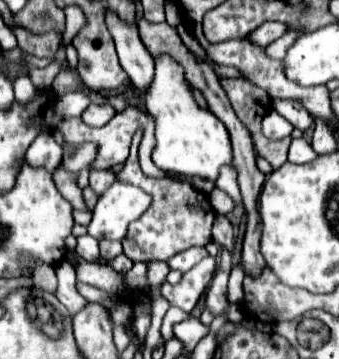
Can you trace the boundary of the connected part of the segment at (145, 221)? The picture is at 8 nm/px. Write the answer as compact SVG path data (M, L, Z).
M138 128L138 132L134 134L132 146L130 146L130 156L124 164L124 170L116 172L116 180L134 184L134 186L142 188L144 192L148 192L152 196L152 204L138 220L129 225L128 234L122 240L124 254L132 262L154 262L154 260L168 262L172 256L176 256L182 250L188 250L194 246L204 248L206 244L212 242L210 228L212 228L212 222L216 216L216 212L208 200L208 194L198 192L190 184L180 184L180 182L170 180L170 178L146 176L138 164L140 140L142 140L142 128Z

